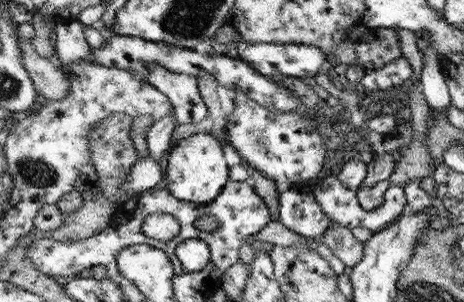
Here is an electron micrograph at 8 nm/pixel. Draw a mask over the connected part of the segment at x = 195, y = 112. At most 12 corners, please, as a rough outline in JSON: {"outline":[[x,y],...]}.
{"outline":[[150,64],[149,83],[169,96],[176,122],[198,124],[208,109],[196,76]]}

